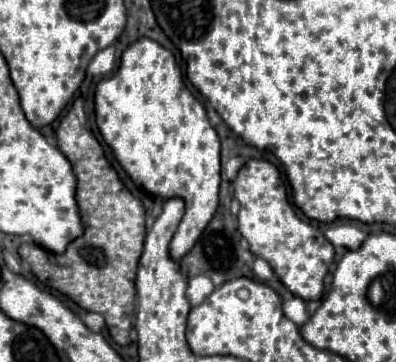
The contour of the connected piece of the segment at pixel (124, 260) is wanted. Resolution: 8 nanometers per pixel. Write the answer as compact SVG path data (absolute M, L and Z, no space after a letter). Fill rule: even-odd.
M80 98L74 100L68 114L62 118L56 138L58 148L68 156L68 160L72 160L72 168L78 178L80 188L76 198L80 200L84 234L76 238L62 256L54 256L36 244L22 244L18 250L20 258L32 266L34 276L42 284L70 296L84 310L102 314L114 342L126 346L130 344L130 330L136 308L136 268L146 236L144 206L122 184L118 172L106 160L104 148L86 128L86 114Z

